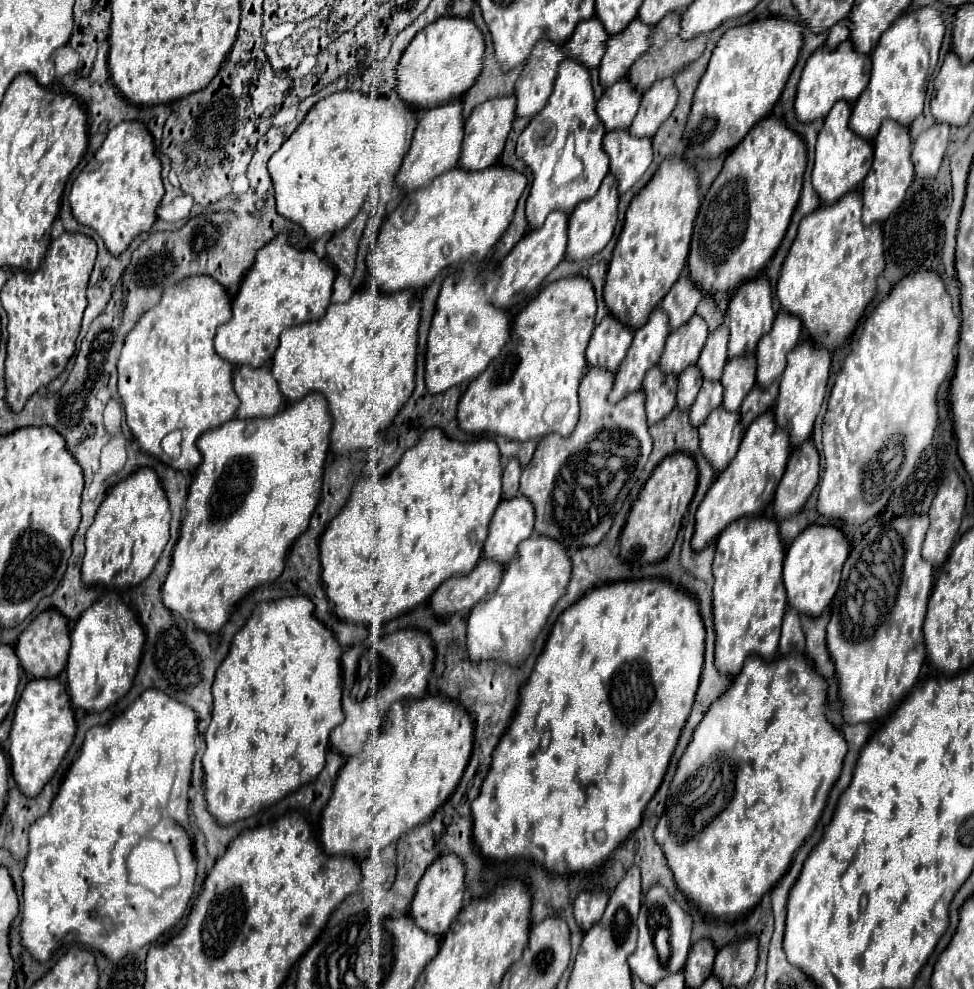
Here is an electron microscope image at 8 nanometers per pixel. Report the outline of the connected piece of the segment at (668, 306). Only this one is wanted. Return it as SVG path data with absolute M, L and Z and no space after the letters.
M684 270L660 304L660 308L668 316L670 330L678 330L682 324L686 324L694 316L694 310L702 298L704 294L698 292L698 288L688 276L688 270Z

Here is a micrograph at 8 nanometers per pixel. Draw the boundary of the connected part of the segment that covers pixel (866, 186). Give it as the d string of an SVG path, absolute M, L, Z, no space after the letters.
M884 120L874 140L872 176L866 176L862 184L862 202L864 202L862 222L866 226L872 222L884 222L904 202L906 190L914 180L914 164L910 160L910 152L912 152L912 140L908 128L894 120Z

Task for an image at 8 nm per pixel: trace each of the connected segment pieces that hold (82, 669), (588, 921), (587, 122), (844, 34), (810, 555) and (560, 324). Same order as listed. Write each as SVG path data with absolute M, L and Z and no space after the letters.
M108 592L102 598L98 598L80 616L80 620L72 630L72 646L70 646L68 666L66 666L72 708L80 708L88 712L104 712L110 704L118 702L132 688L140 664L140 656L142 656L142 646L144 646L144 628L138 624L132 610L120 600L120 596L116 592Z
M580 892L574 900L574 918L582 930L592 928L608 904L606 892Z
M570 58L562 60L548 104L528 122L516 144L516 156L534 176L526 198L526 216L532 230L538 230L552 210L572 212L582 200L598 192L608 174L608 156L602 150L604 134L604 124L596 116L588 68Z
M838 22L834 28L830 28L830 30L828 30L826 46L828 46L830 50L834 50L840 42L848 40L848 36L850 36L850 28L846 26L846 22Z
M808 526L788 548L784 560L784 586L788 594L788 606L800 614L820 616L822 610L832 602L840 572L850 554L848 538L836 526Z
M584 276L560 278L538 292L512 324L512 336L500 356L494 358L486 372L472 380L458 404L458 426L464 432L494 432L510 440L544 438L546 434L568 436L578 422L578 386L586 372L586 346L594 330L596 298L594 288Z

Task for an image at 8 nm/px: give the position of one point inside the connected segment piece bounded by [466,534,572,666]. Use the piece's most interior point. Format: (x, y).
(504, 627)

